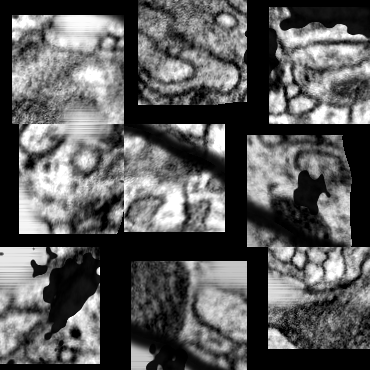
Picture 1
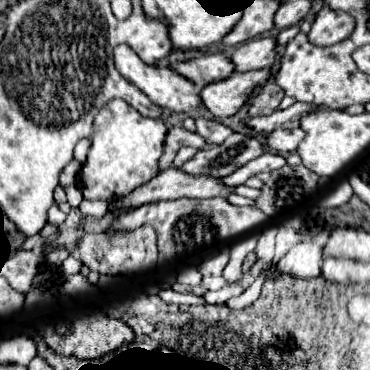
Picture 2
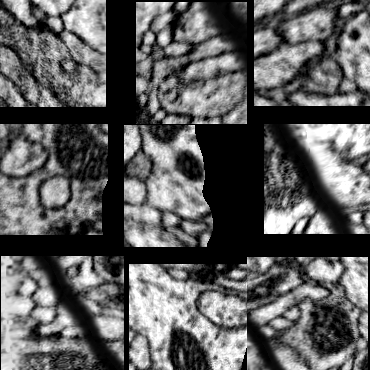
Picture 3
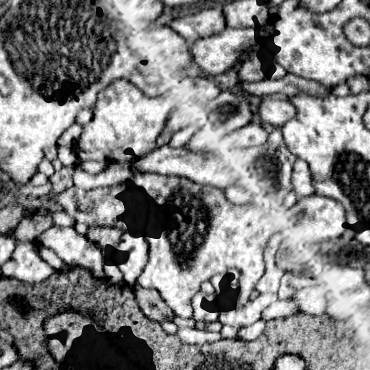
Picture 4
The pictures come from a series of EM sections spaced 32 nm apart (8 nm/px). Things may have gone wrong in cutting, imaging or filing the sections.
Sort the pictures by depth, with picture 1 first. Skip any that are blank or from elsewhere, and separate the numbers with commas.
1, 3, 2, 4

